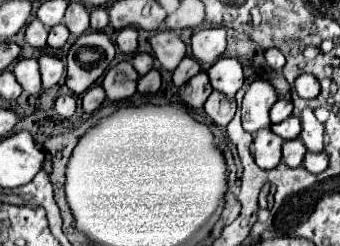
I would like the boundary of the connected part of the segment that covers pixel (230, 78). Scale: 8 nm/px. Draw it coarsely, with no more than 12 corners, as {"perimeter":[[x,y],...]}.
{"perimeter":[[219,58],[209,70],[211,86],[235,96],[243,70],[235,58]]}

